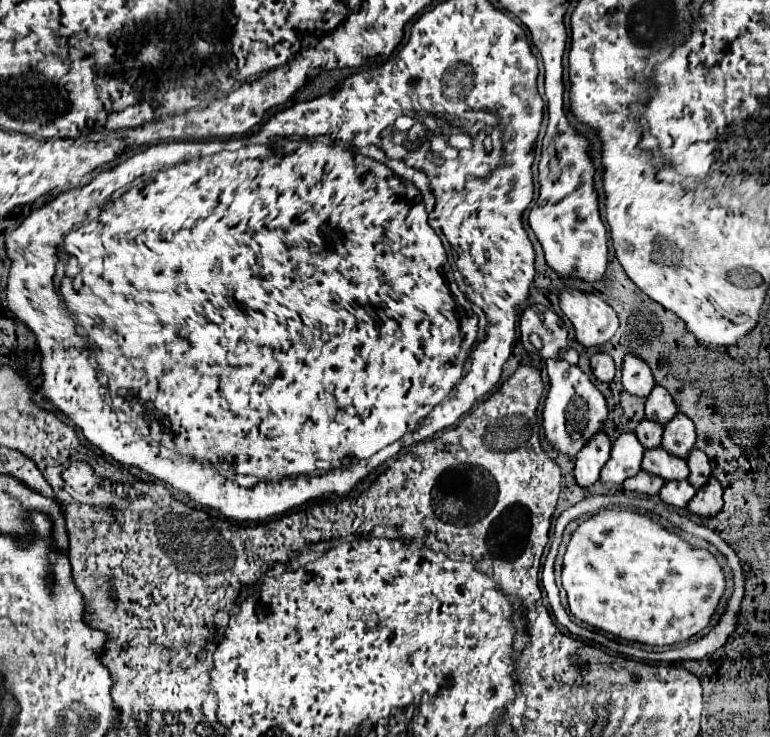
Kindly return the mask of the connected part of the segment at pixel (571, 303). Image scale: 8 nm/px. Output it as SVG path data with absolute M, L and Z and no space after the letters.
M562 289L560 309L572 321L576 341L582 347L600 347L608 343L618 329L618 317L614 309L594 293Z

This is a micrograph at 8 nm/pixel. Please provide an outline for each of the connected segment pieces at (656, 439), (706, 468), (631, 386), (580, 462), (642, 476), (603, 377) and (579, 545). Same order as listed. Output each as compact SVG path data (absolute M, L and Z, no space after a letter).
M642 421L638 427L636 427L636 437L638 441L646 447L660 447L662 445L662 425L660 423L654 423L654 421Z
M694 449L694 451L690 453L690 457L688 457L686 463L688 463L688 467L690 467L690 477L688 477L690 485L692 485L694 489L704 487L704 485L706 485L706 479L710 479L710 475L712 475L708 457L706 457L702 451Z
M628 355L624 359L622 385L624 385L626 391L630 391L630 395L638 395L638 397L646 399L656 383L654 383L650 367L646 367L646 363L642 359Z
M598 433L578 453L574 475L576 475L576 483L580 487L590 487L600 479L600 469L610 459L610 447L612 445L610 445L610 439L606 437L606 433Z
M640 471L638 475L626 479L624 483L624 489L628 491L636 491L636 493L642 493L642 495L648 495L648 497L654 497L658 495L658 491L664 487L664 481L656 475L650 475L646 471Z
M596 353L592 355L590 359L590 365L592 365L592 373L598 381L602 383L610 383L614 379L614 373L616 373L616 367L614 367L614 361L610 355L606 353Z
M602 509L574 531L564 555L562 587L568 593L568 605L576 619L626 641L664 647L686 641L708 625L726 581L710 551L692 549L684 539L636 511Z

